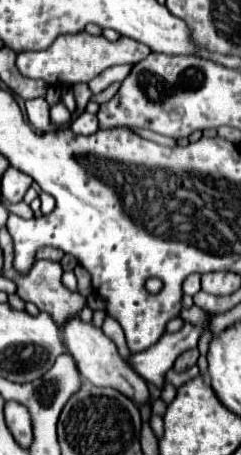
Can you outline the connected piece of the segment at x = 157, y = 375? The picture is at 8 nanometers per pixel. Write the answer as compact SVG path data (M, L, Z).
M204 313L204 315L206 315L204 325L192 325L192 323L184 321L180 331L164 333L164 337L160 337L160 341L156 341L156 345L152 345L146 351L134 353L130 357L130 365L134 367L134 371L140 377L144 377L148 383L162 389L164 387L164 373L172 369L178 355L182 355L184 351L188 351L192 347L198 347L200 335L206 329L210 331L212 315L210 313Z

